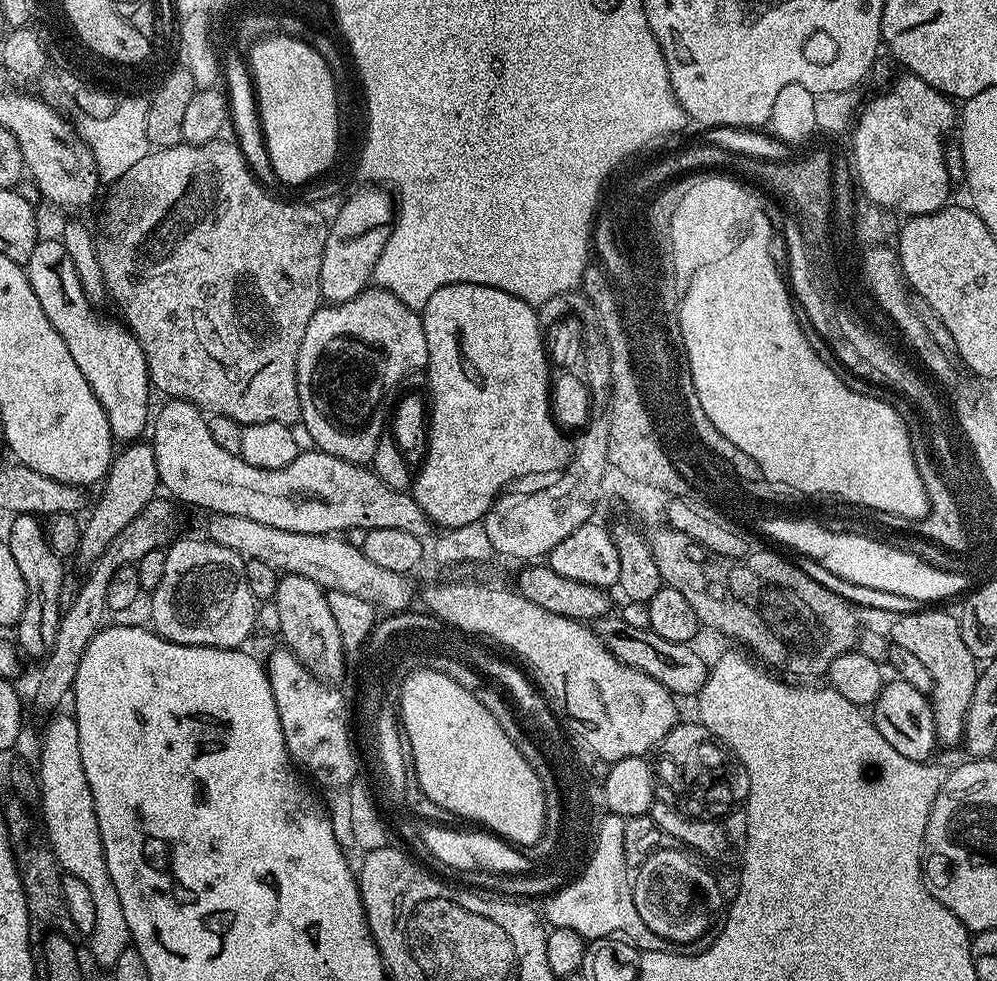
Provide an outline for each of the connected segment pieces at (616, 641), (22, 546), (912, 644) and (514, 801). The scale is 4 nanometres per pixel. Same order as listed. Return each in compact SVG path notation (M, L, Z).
M609 614L595 621L594 631L598 639L609 648L614 656L626 666L642 670L654 678L654 682L662 682L673 697L695 697L708 680L709 661L704 661L692 644L682 642L666 642L666 638L658 638L648 628L626 626L626 622L618 614Z
M16 516L8 528L6 543L10 546L10 554L18 561L18 570L22 570L22 578L26 578L28 601L18 627L15 629L15 639L18 648L25 657L47 657L56 641L56 631L60 625L61 610L59 598L64 594L66 576L64 576L65 561L54 554L44 536L44 525L34 516Z
M917 610L893 619L890 640L895 647L910 650L926 666L932 679L932 713L936 727L936 739L941 745L959 745L964 738L964 719L970 706L970 694L974 694L978 661L966 642L962 642L960 622L955 615L940 610Z
M424 667L410 673L400 688L399 719L406 733L410 734L414 748L415 783L419 791L430 797L445 813L461 816L464 820L477 820L490 833L495 833L516 846L531 846L539 842L544 832L544 790L538 774L526 758L510 742L506 730L482 706L476 693L464 689L444 670Z

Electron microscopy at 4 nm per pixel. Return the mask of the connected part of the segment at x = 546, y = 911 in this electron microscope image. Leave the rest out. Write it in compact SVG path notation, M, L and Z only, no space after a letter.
M605 816L598 826L596 842L583 871L571 881L573 884L566 885L564 889L561 887L547 897L548 905L542 908L543 919L552 928L574 930L588 942L611 936L628 941L639 953L669 951L668 940L658 938L658 934L642 922L638 906L634 906L630 870L626 866L626 854L622 854L622 833L626 830L624 822L623 816Z

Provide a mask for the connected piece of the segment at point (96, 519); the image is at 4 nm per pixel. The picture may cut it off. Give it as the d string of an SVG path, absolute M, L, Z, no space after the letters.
M132 442L115 453L111 466L108 467L108 475L102 481L104 489L100 492L100 497L95 497L91 505L90 513L92 517L88 520L88 525L83 525L80 533L79 559L94 562L104 553L106 546L110 546L113 540L123 528L130 526L134 518L144 509L151 500L157 499L161 491L160 474L158 472L158 462L154 458L154 450L151 443Z

